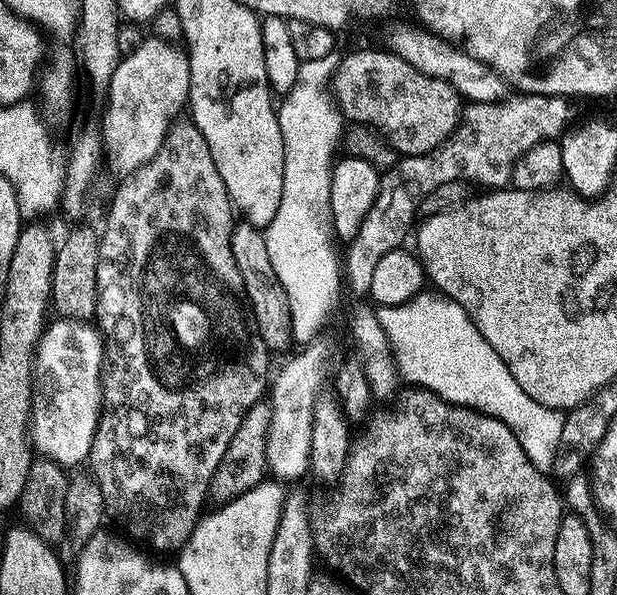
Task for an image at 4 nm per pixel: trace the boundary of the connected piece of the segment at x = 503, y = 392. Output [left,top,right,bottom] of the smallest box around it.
[376,291,563,474]

